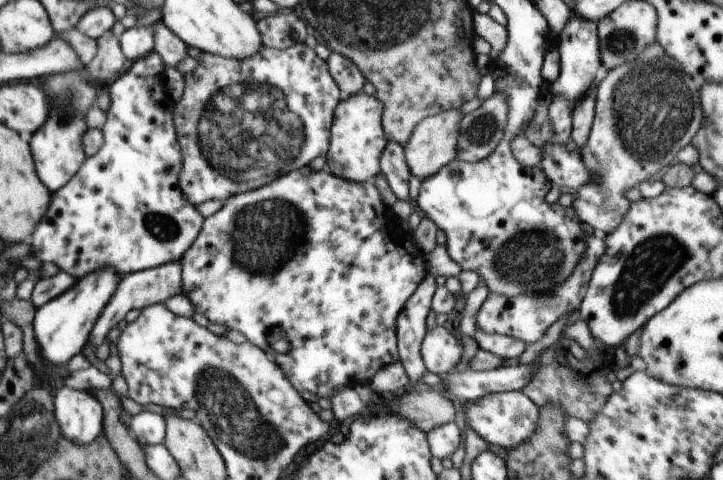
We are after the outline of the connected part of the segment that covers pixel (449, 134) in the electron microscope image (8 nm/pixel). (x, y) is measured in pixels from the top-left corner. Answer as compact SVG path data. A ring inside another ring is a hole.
M449 109L428 116L415 126L410 140L402 147L411 175L419 180L426 179L455 160L458 154L457 144L462 116L465 115L462 115L459 109Z

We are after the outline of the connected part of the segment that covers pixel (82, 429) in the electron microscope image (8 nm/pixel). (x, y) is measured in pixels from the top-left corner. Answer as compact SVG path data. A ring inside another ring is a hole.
M63 386L54 397L54 413L60 424L59 435L76 445L88 445L99 438L101 405L89 391Z

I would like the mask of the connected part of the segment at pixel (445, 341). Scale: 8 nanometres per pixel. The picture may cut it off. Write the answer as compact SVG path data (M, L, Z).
M438 325L426 330L420 344L420 355L426 370L439 376L461 367L468 358L455 336Z

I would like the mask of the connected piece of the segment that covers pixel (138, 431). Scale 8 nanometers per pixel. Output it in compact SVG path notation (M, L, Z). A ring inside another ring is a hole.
M142 411L129 418L129 432L140 445L151 446L165 442L166 420L159 414Z

